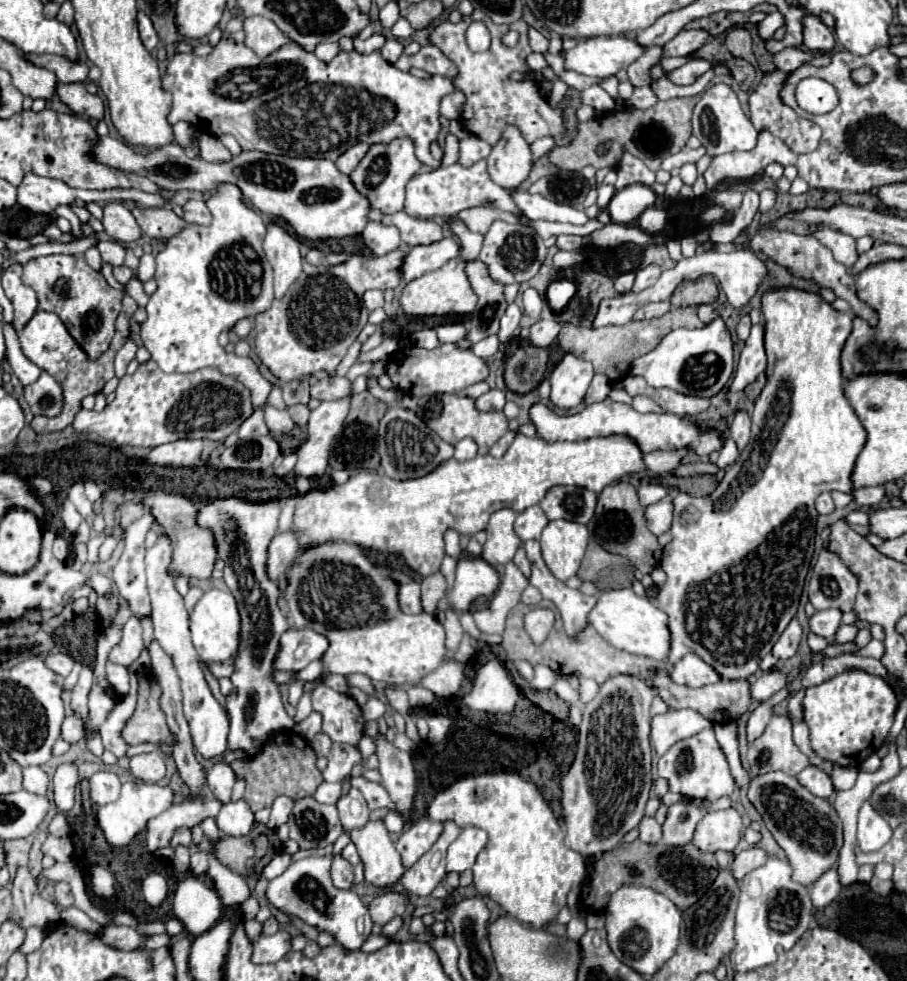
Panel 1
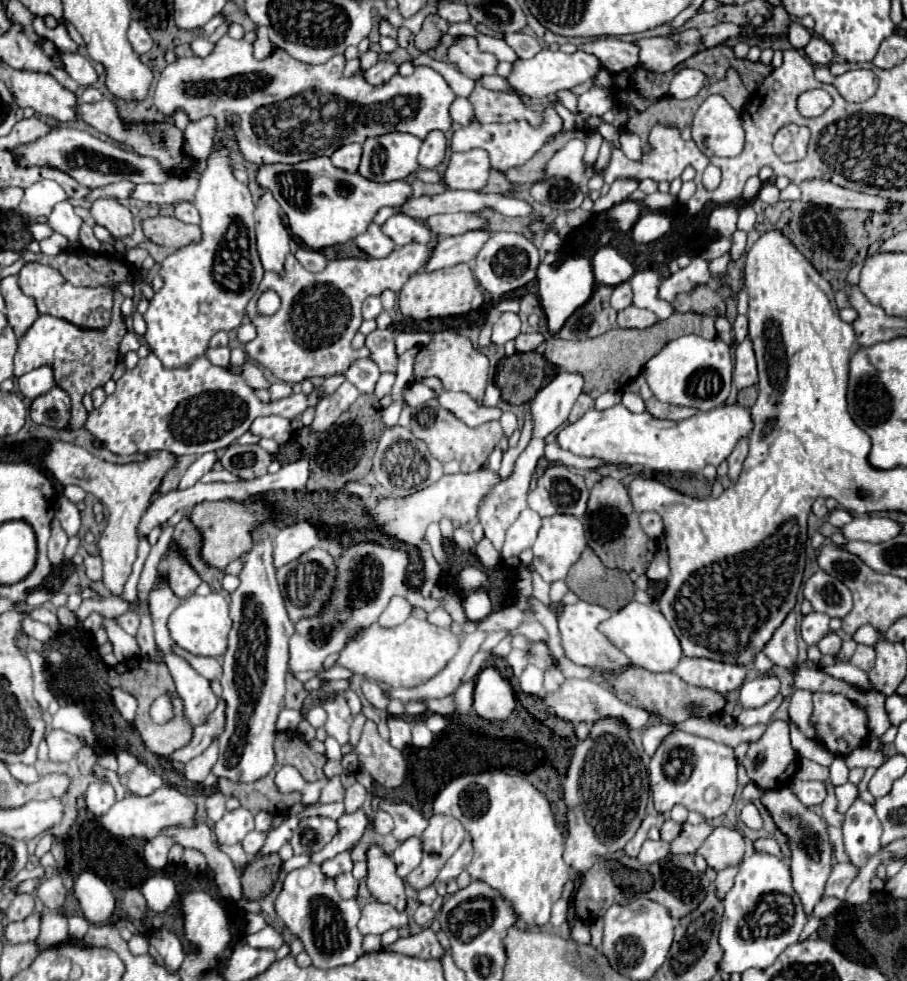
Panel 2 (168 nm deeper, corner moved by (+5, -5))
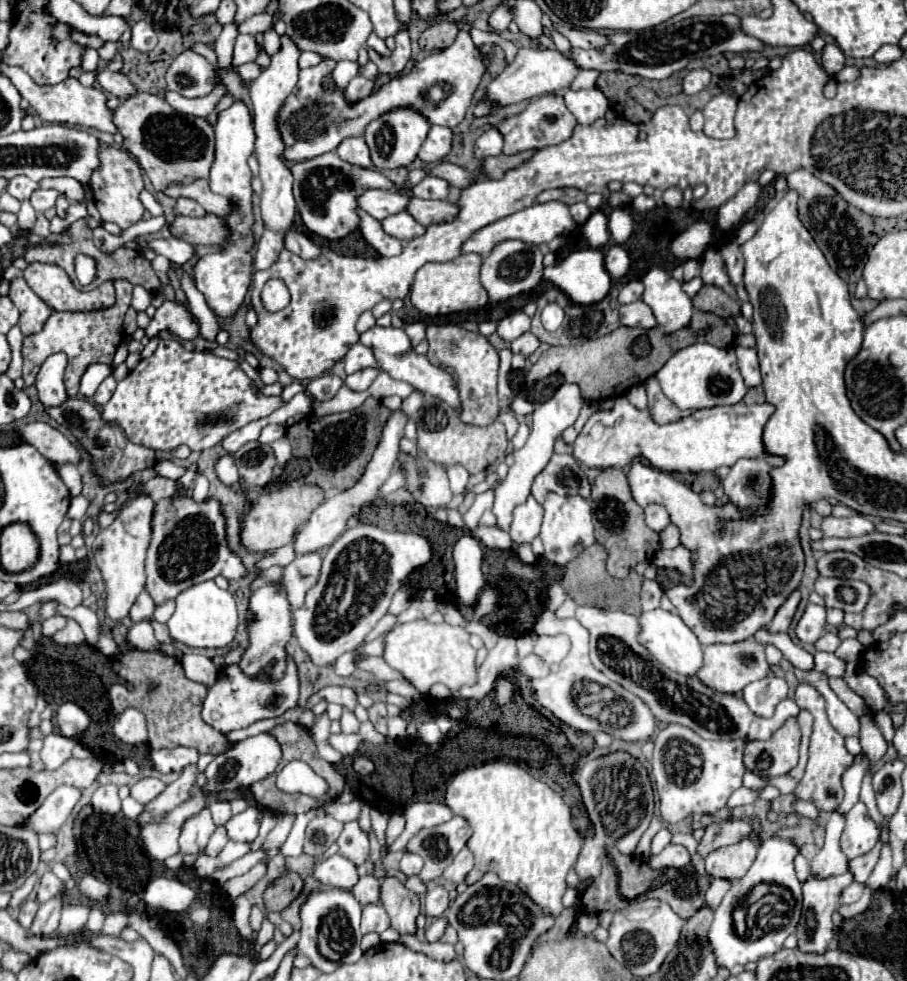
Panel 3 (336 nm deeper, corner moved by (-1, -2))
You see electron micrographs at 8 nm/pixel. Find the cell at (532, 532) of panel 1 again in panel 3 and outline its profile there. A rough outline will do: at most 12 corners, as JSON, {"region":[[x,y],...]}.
{"region":[[529,495],[513,509],[509,527],[515,543],[539,535],[543,507]]}

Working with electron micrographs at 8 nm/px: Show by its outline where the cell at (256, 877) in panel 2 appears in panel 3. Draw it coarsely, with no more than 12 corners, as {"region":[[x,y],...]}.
{"region":[[287,871],[263,899],[281,913],[303,891],[303,879]]}

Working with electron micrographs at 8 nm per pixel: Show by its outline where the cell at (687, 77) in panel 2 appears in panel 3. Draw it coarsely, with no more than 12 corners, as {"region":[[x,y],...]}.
{"region":[[707,69],[689,71],[683,79],[683,91],[695,95],[711,81]]}

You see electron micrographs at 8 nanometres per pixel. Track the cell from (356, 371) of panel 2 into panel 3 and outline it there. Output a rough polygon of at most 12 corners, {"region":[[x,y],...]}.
{"region":[[355,343],[343,357],[347,375],[375,367],[375,355]]}

